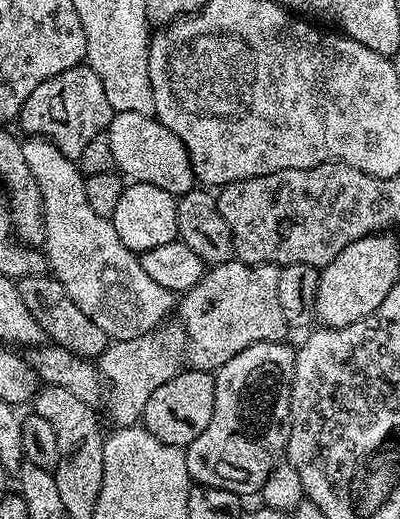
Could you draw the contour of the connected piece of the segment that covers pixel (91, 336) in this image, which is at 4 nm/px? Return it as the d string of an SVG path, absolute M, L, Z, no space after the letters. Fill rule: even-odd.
M25 276L18 281L18 286L21 302L29 306L29 314L37 318L37 324L50 343L59 344L73 354L88 358L97 358L106 350L109 338L105 330L101 330L101 326L97 326L97 322L93 322L93 318L89 318L89 314L85 314L85 310L81 310L81 306L73 302L73 298L69 298L65 286L61 286L61 282L54 276Z

